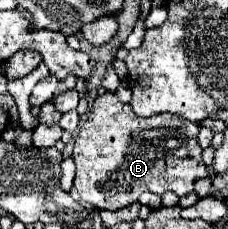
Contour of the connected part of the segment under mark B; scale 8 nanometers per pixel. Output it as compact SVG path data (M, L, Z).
M115 93L99 95L93 103L93 109L79 129L75 137L73 147L73 161L77 165L75 175L75 189L85 197L91 191L119 191L119 193L167 193L173 191L179 197L193 191L193 183L197 179L207 177L207 167L201 161L201 147L197 143L199 125L193 121L187 121L183 117L171 115L171 113L159 113L153 117L137 117L129 103L121 103Z

